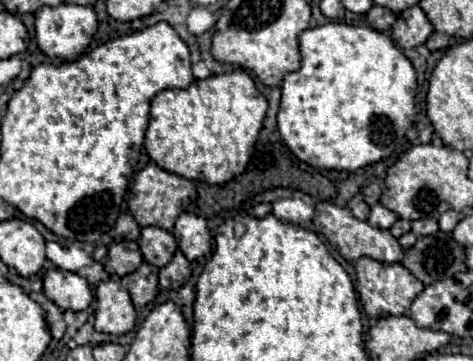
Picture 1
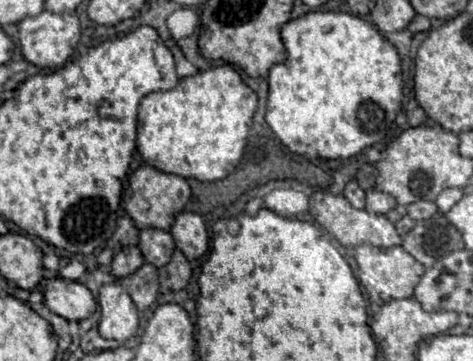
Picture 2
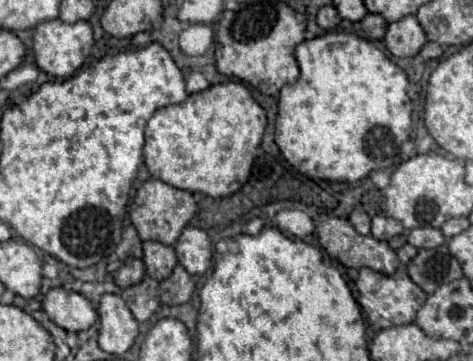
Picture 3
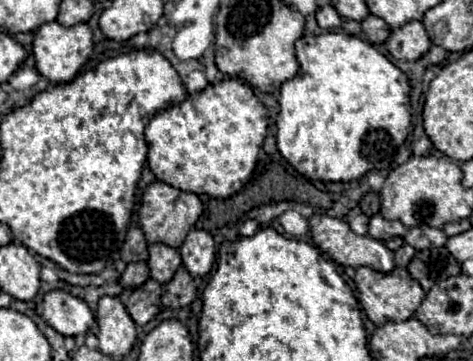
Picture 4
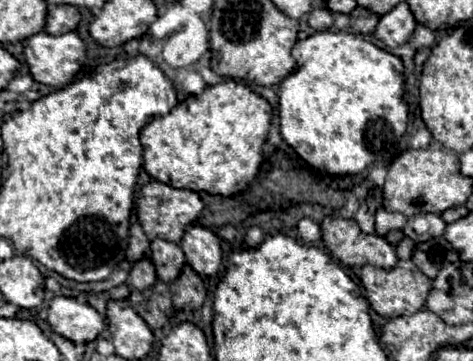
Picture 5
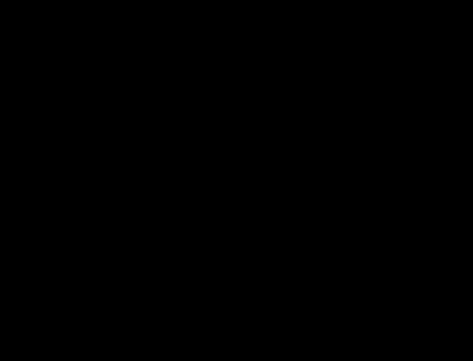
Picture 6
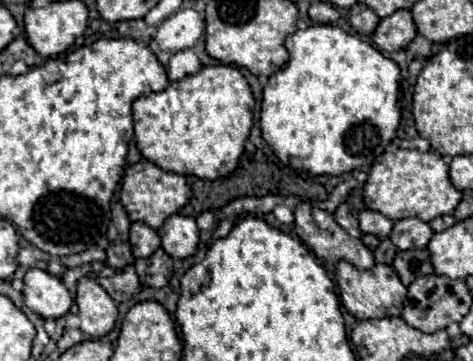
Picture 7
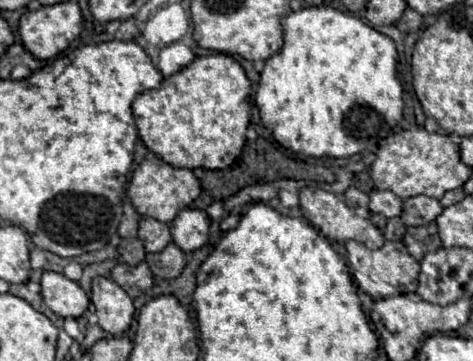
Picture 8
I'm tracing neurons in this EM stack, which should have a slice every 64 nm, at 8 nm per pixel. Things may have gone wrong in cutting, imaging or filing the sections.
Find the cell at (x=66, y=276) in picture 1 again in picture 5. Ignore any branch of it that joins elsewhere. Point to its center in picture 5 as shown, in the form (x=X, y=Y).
(x=79, y=322)

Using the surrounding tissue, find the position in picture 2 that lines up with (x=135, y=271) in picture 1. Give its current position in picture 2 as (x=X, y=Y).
(x=134, y=274)

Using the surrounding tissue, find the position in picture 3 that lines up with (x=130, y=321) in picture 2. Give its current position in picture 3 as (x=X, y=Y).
(x=128, y=333)

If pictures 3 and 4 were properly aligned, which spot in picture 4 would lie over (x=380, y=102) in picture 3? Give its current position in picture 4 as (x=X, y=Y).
(x=378, y=104)

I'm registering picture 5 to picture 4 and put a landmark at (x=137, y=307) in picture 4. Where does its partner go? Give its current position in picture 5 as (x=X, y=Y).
(x=148, y=311)

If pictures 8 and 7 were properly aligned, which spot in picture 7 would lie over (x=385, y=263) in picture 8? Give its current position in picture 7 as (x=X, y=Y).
(x=374, y=285)

